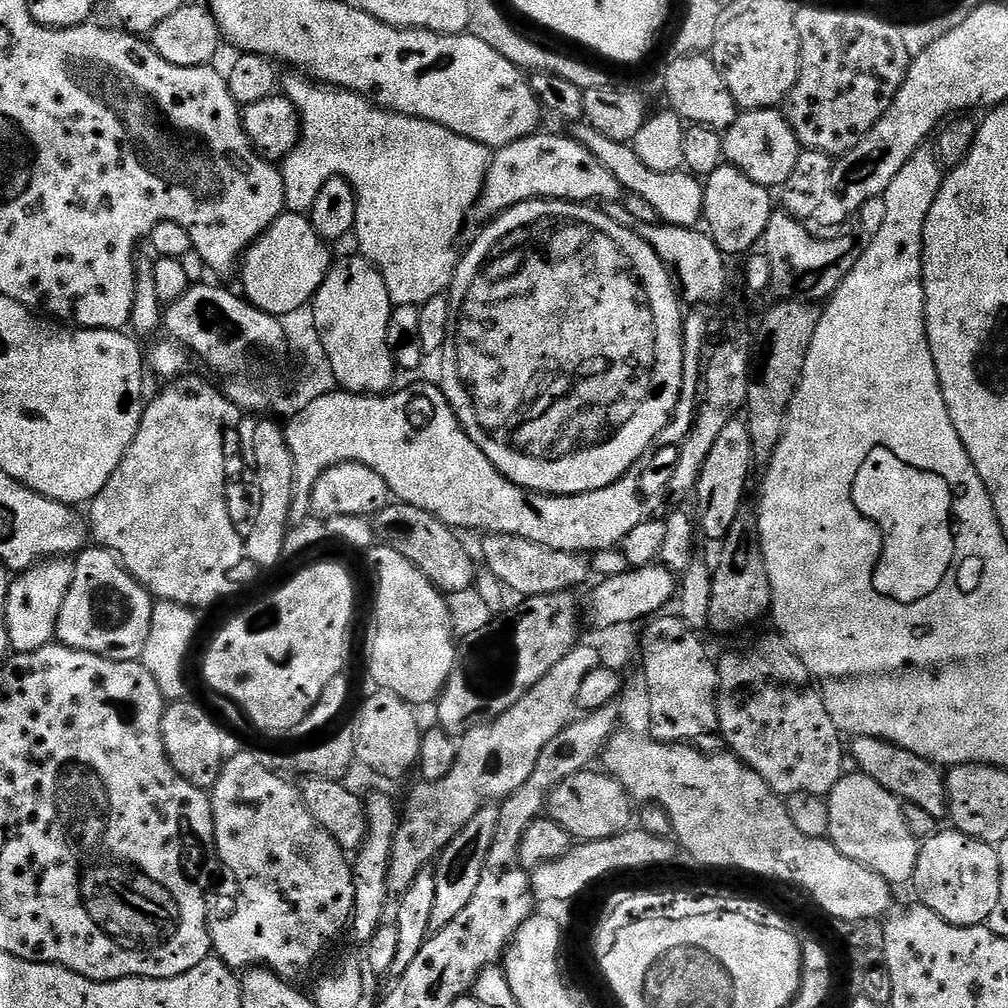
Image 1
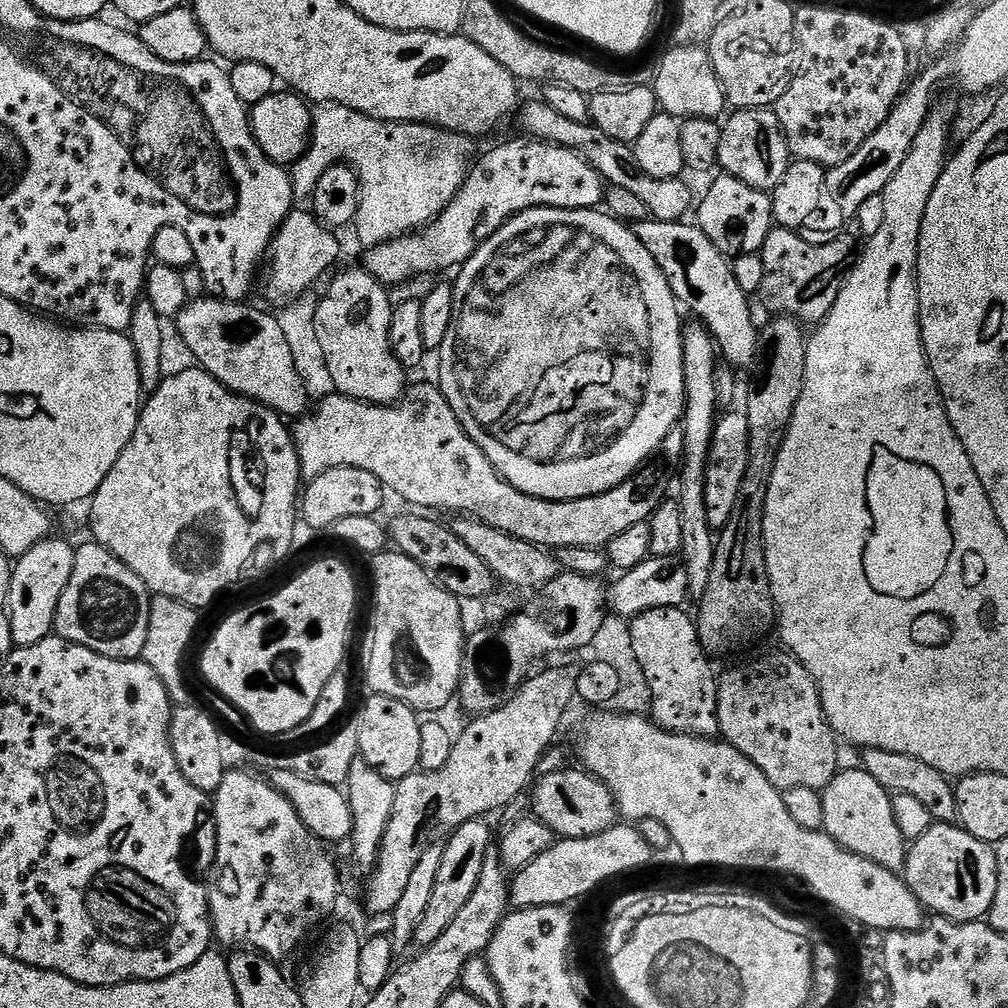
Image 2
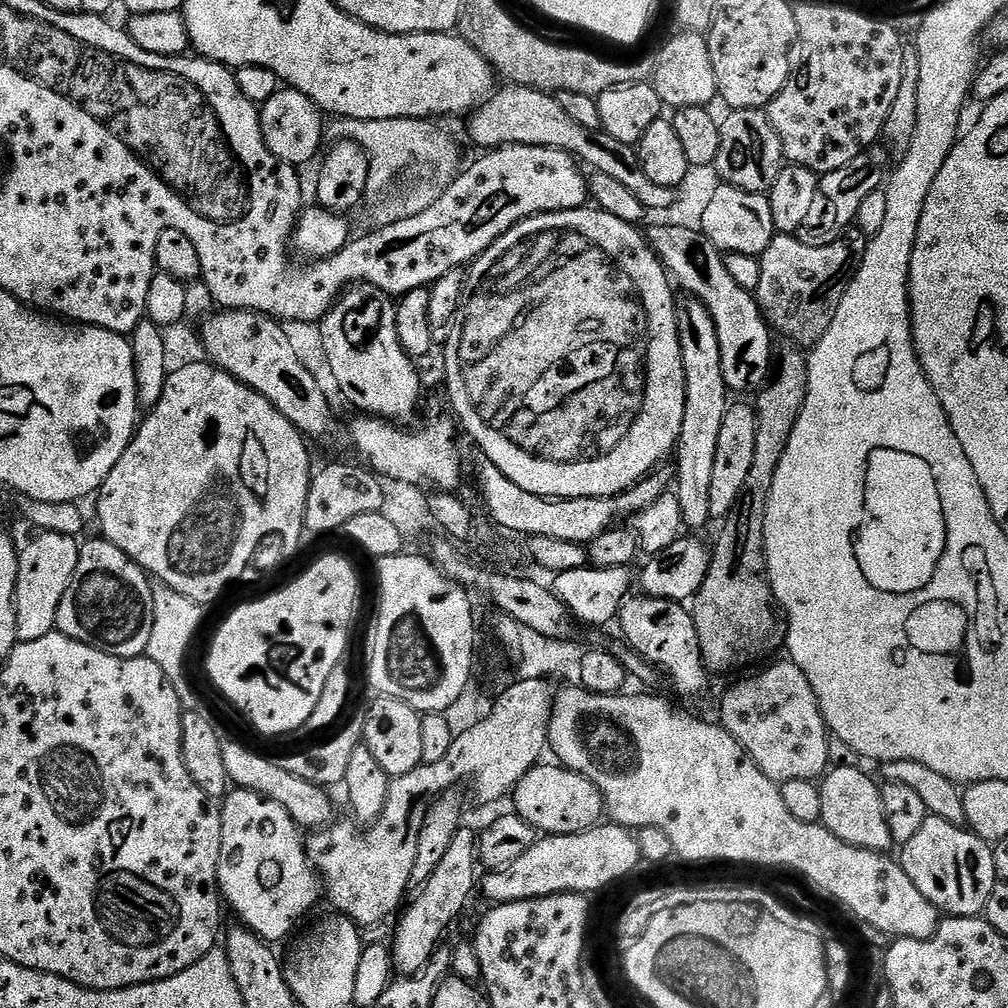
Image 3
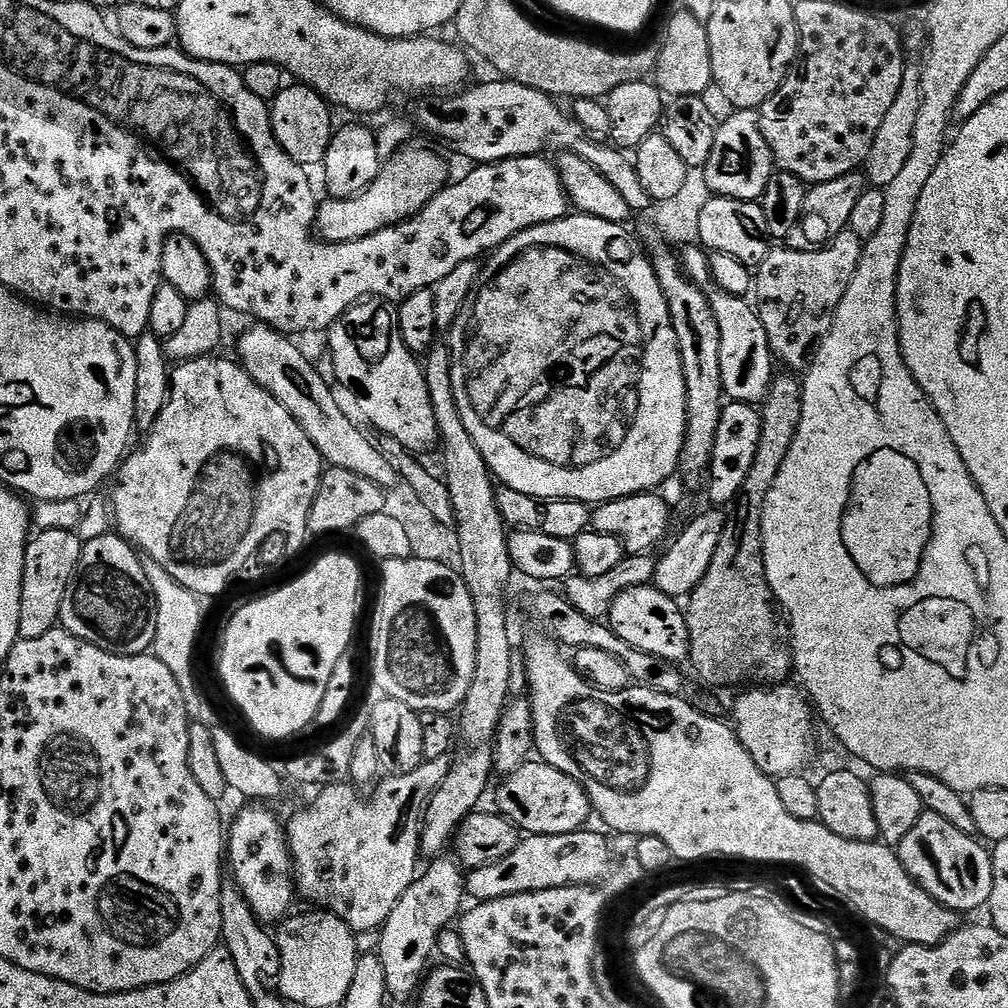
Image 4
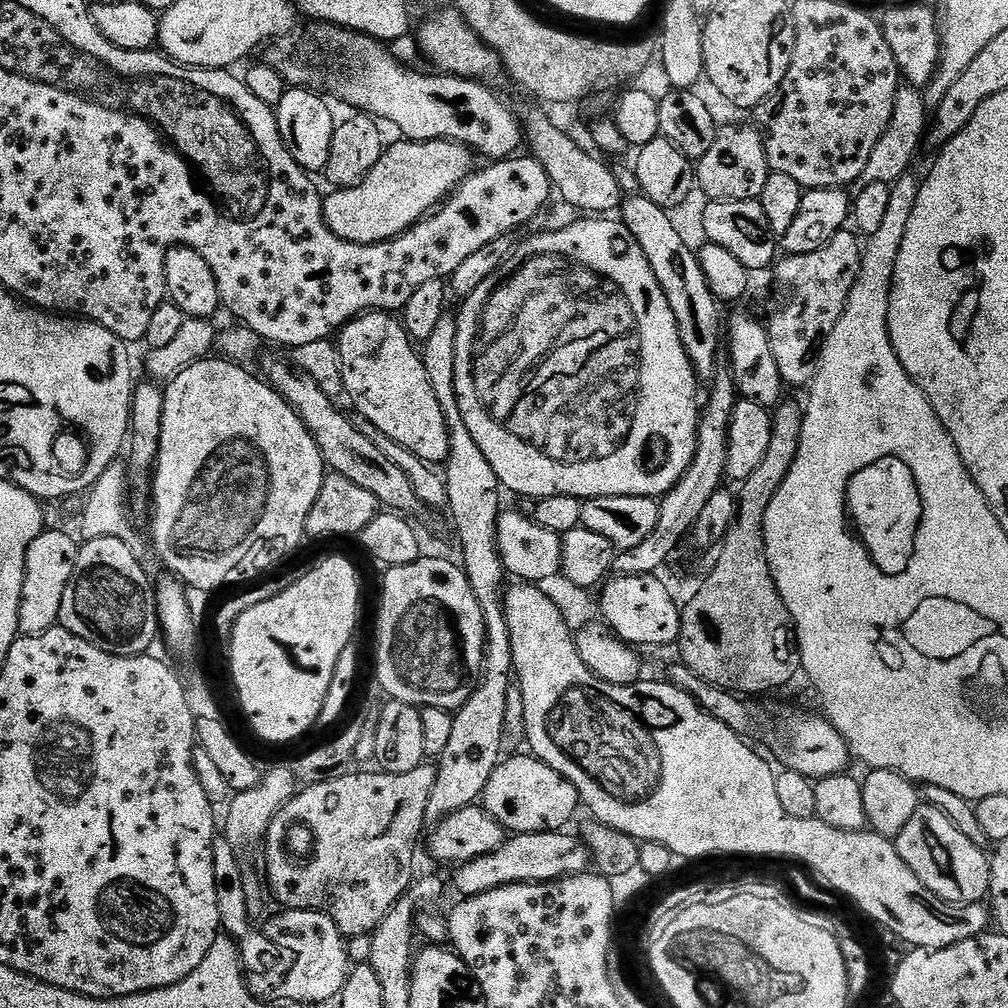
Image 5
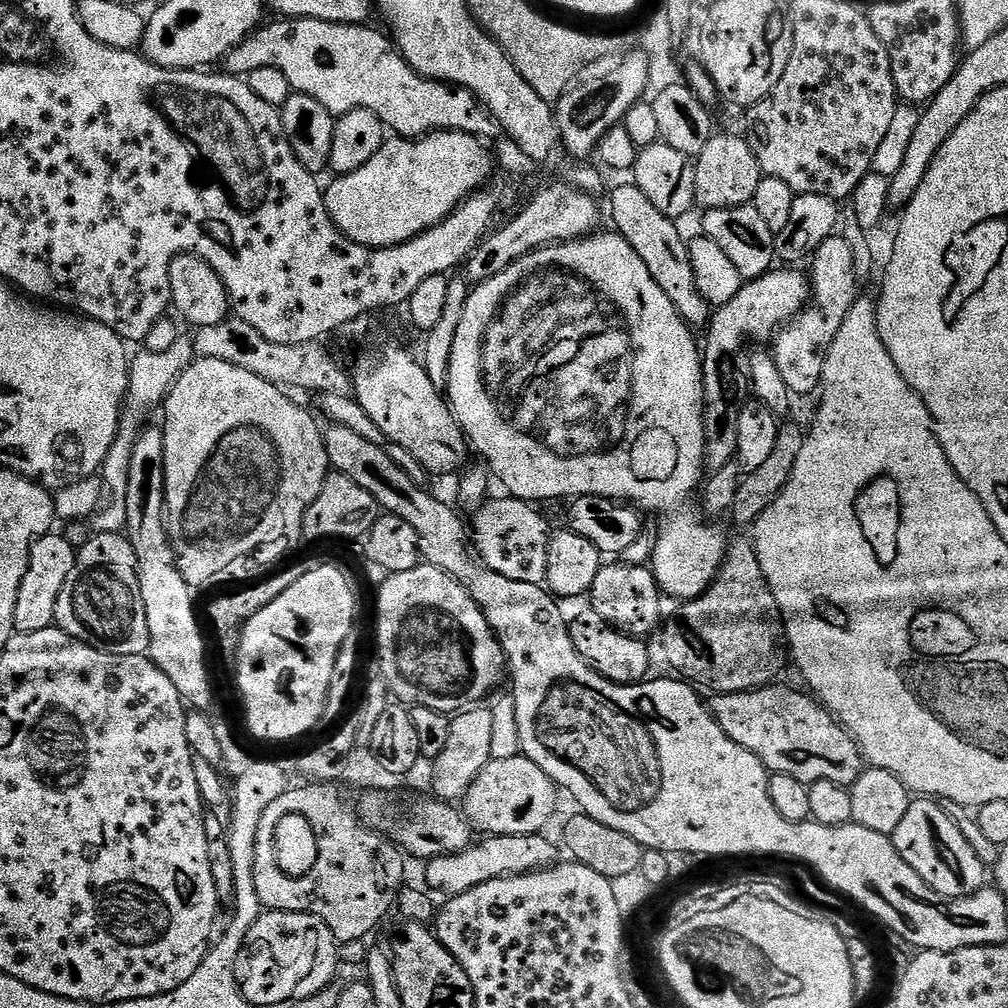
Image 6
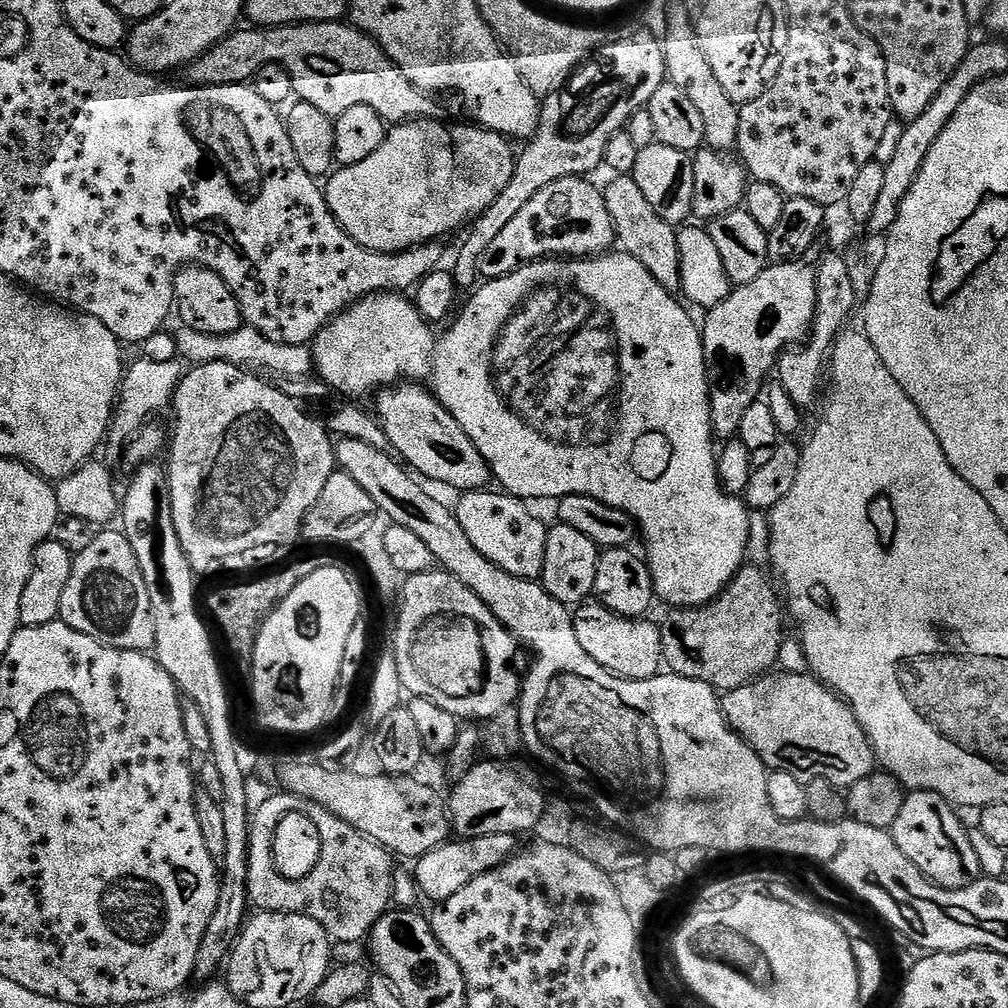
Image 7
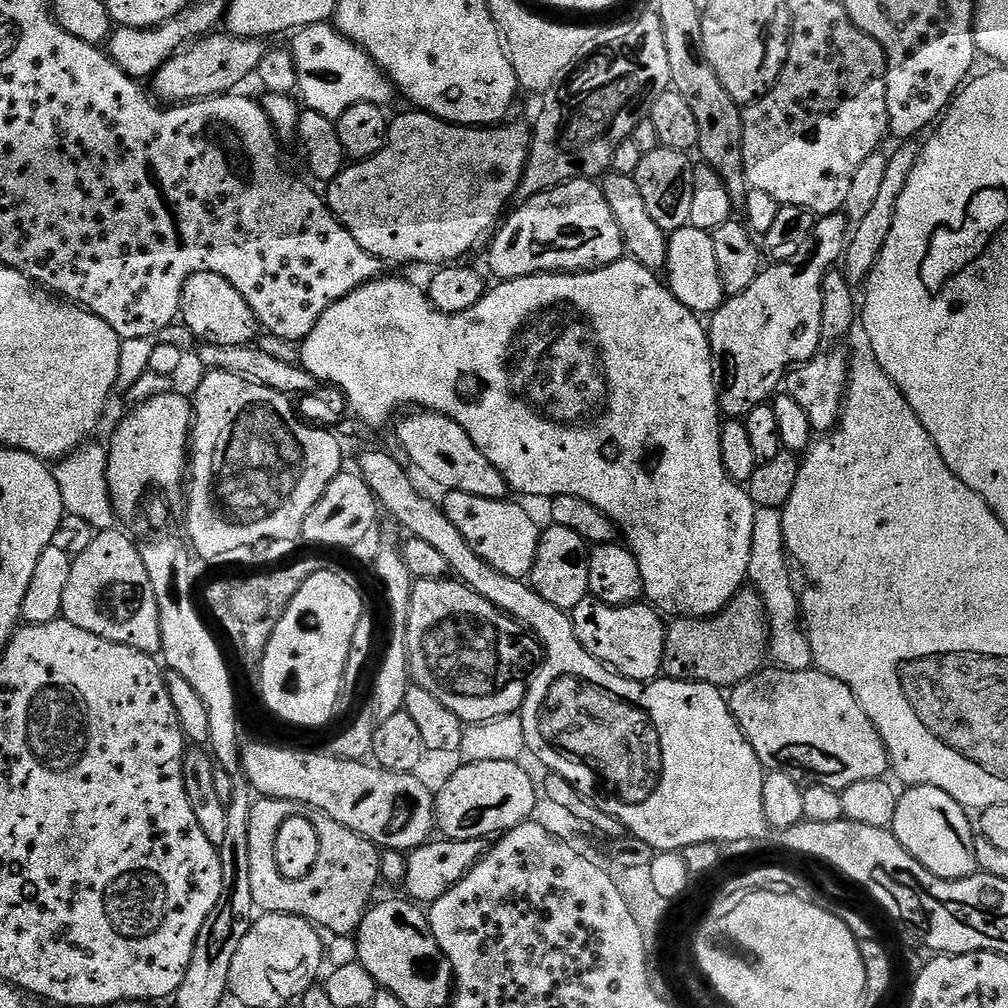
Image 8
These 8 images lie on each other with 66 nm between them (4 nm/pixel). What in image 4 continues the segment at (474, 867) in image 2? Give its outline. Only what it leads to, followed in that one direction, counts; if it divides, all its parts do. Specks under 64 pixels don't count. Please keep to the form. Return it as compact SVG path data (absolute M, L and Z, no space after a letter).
M436 858L429 864L432 865L428 869L425 867L417 875L410 890L406 890L406 894L398 898L398 906L390 910L390 918L386 918L383 928L379 929L381 944L378 955L382 962L382 971L386 974L388 995L393 1001L408 1000L411 996L413 999L419 993L430 968L428 959L431 956L433 958L437 951L436 939L441 931L447 929L461 915L465 907L466 876L459 863L452 858Z

